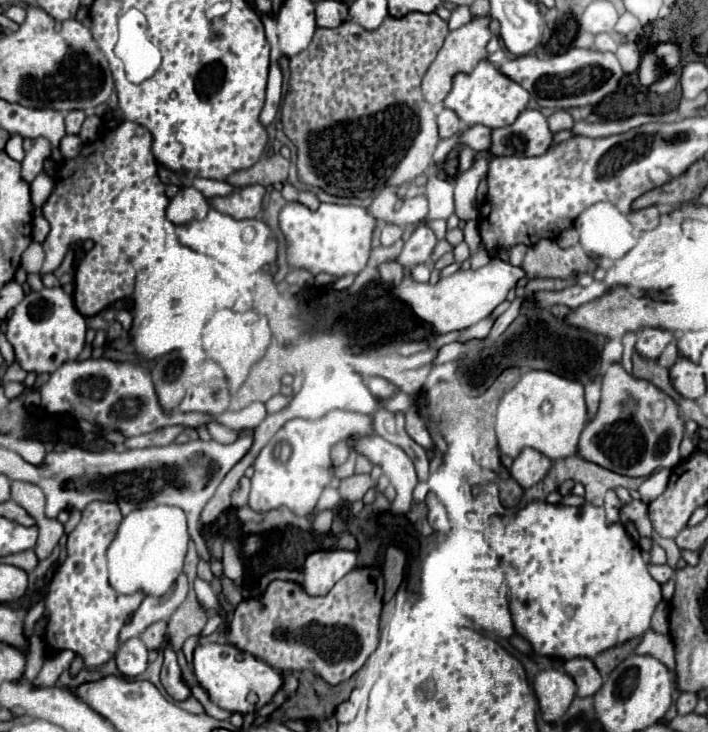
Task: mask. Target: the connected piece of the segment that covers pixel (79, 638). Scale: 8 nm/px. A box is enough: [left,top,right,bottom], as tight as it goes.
[45,502,145,670]

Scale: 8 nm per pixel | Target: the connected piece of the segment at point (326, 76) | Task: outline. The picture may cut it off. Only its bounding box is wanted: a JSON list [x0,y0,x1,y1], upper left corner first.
[281,12,447,198]

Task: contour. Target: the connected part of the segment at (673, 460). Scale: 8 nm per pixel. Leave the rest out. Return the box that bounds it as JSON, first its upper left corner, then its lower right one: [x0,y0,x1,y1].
[577,364,685,478]

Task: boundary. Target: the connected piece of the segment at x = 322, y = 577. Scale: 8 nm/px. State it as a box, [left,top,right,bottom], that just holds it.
[305,550,357,596]

